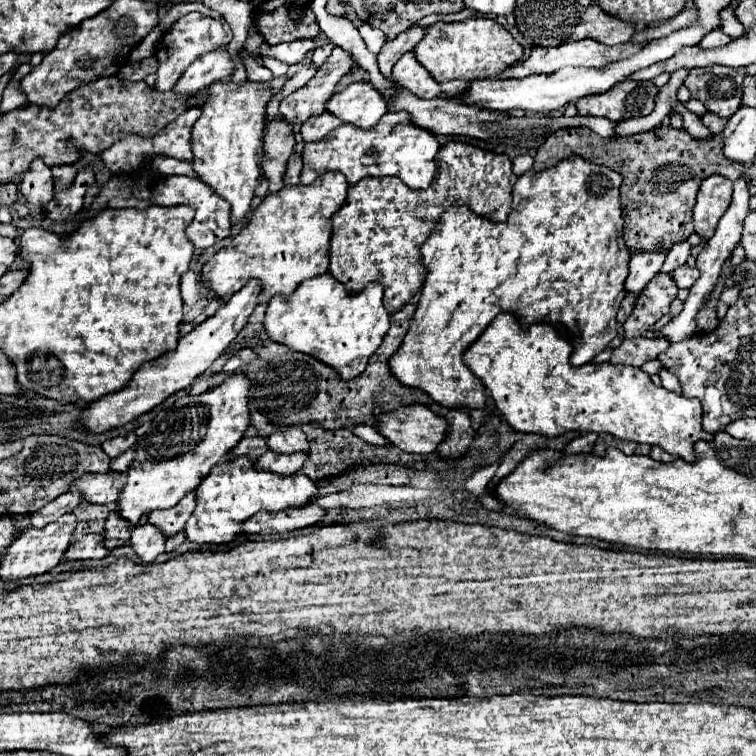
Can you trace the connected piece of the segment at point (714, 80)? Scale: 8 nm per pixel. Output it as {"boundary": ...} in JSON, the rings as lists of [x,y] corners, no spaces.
{"boundary":[[[714,64],[690,70],[684,86],[690,90],[692,98],[706,106],[708,112],[714,112],[720,118],[730,118],[740,108],[744,76],[746,68]]]}

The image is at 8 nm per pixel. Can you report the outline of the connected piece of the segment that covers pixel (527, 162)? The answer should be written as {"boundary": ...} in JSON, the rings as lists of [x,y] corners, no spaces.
{"boundary":[[[524,154],[524,156],[516,156],[512,164],[514,164],[514,176],[518,178],[518,176],[522,176],[524,172],[532,170],[532,156],[530,156],[530,154]]]}

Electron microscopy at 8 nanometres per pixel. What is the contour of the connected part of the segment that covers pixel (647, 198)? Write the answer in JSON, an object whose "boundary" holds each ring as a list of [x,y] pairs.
{"boundary":[[[658,126],[634,136],[612,136],[604,140],[590,128],[566,128],[554,132],[534,156],[534,170],[546,170],[560,160],[580,156],[594,164],[604,164],[622,176],[620,206],[624,218],[624,240],[630,254],[668,252],[674,244],[688,240],[692,228],[692,208],[696,192],[712,174],[730,178],[730,162],[722,162],[722,138],[692,138],[686,130]]]}

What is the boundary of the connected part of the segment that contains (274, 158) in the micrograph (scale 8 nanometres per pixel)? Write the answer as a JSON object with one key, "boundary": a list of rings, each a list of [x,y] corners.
{"boundary":[[[272,120],[266,128],[264,128],[264,156],[262,156],[262,172],[264,178],[268,180],[268,192],[274,194],[278,192],[284,182],[284,170],[286,170],[286,162],[292,154],[296,140],[294,140],[294,132],[292,128],[282,120]]]}

